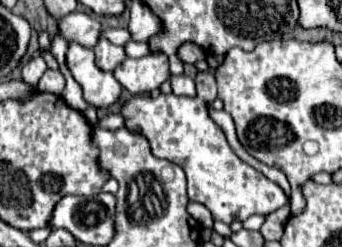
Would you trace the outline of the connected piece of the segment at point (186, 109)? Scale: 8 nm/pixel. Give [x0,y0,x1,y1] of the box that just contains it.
[122,71,290,225]

